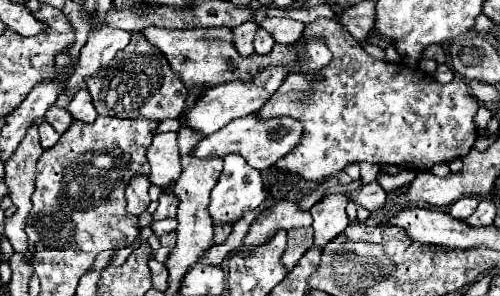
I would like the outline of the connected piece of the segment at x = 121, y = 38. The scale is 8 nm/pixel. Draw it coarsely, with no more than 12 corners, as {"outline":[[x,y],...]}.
{"outline":[[102,27],[90,33],[80,63],[64,91],[86,89],[130,43],[122,29]]}

